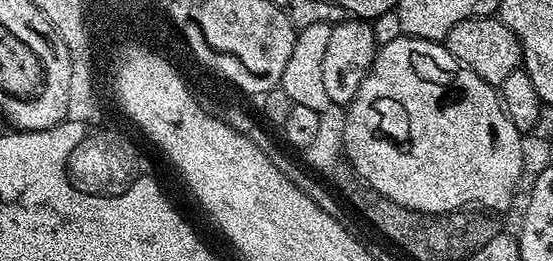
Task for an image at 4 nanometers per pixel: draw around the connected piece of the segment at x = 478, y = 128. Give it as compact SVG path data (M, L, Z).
M398 34L395 40L379 47L370 63L366 77L360 82L360 90L350 99L345 109L346 124L343 130L343 142L346 156L357 177L363 184L380 193L384 198L396 202L402 208L410 208L413 212L423 214L445 214L469 209L471 206L491 208L494 212L502 212L514 200L514 191L518 188L518 179L522 176L524 161L521 154L523 133L516 130L513 122L507 118L506 109L502 107L499 89L493 84L484 82L472 70L468 70L459 60L446 49L445 43L436 40L421 40L415 36Z

